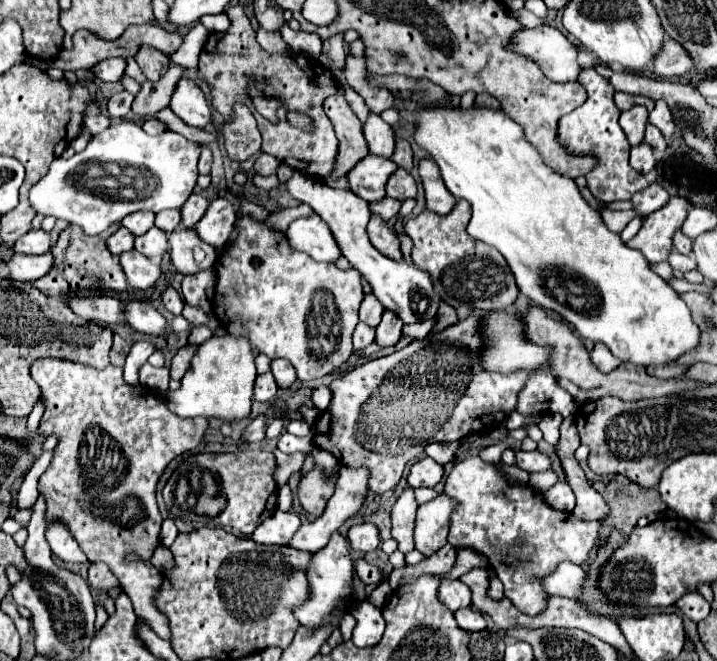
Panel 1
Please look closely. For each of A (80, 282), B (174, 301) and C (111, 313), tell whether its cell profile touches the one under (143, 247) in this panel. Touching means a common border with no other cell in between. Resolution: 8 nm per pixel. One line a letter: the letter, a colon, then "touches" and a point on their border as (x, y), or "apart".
A: apart
B: apart
C: apart

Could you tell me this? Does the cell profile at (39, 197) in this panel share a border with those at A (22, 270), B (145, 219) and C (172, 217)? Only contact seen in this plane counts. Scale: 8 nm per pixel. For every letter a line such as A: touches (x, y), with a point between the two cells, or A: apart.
A: apart
B: touches (136, 211)
C: touches (167, 209)

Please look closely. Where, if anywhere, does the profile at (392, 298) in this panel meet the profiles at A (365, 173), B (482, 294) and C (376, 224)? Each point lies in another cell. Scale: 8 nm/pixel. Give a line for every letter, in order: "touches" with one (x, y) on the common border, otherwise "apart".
A: touches (359, 196)
B: touches (417, 266)
C: touches (375, 247)

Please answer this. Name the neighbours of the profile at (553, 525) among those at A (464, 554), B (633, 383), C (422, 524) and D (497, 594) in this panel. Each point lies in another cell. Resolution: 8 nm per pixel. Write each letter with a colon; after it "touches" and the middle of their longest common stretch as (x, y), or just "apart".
A: touches (475, 552)
B: apart
C: touches (450, 514)
D: touches (498, 578)

